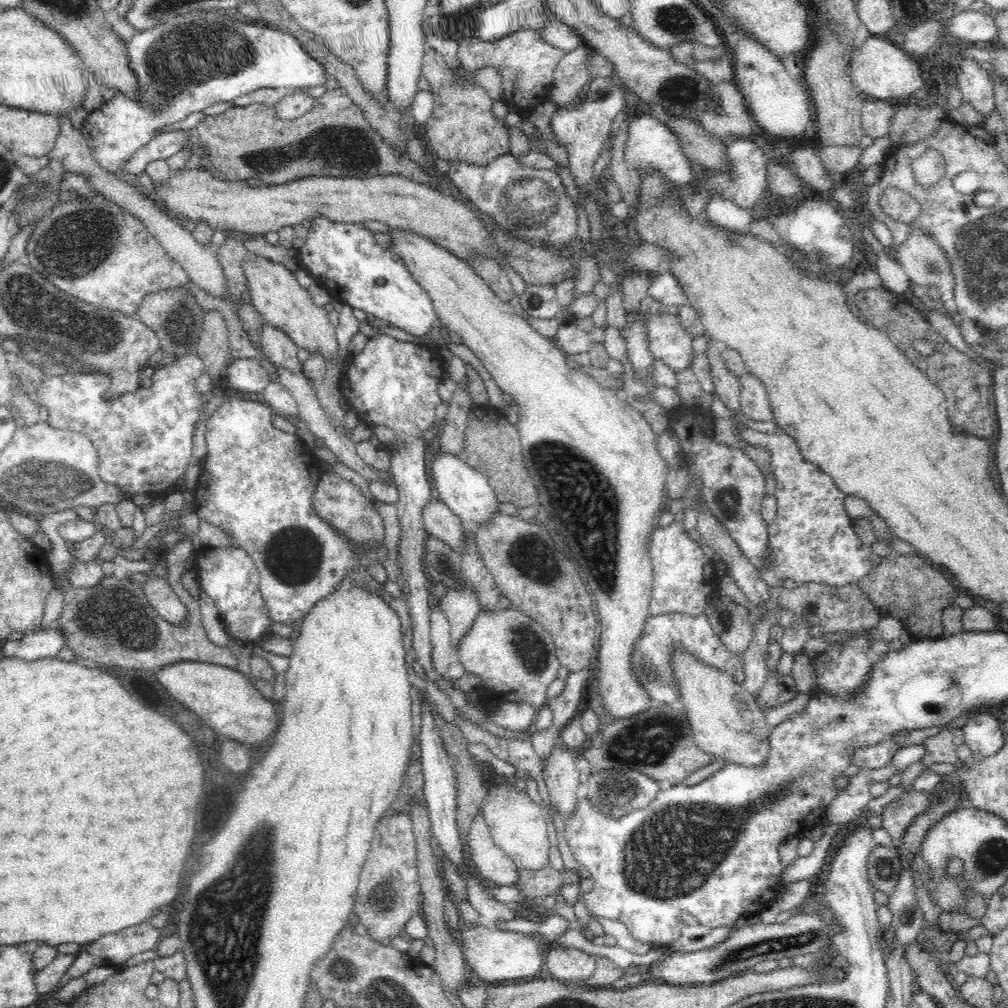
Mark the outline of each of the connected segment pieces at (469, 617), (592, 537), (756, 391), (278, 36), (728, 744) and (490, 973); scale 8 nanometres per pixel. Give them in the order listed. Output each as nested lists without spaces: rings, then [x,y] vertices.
[[[468,587],[448,588],[446,595],[439,600],[439,605],[450,623],[450,639],[456,656],[459,642],[481,612],[478,593]]]
[[[390,229],[389,234],[391,242],[393,242],[389,245],[389,250],[391,250],[391,253],[395,254],[395,256],[401,258],[401,261],[410,271],[412,278],[428,293],[428,296],[432,299],[435,313],[439,316],[439,320],[445,324],[453,338],[472,350],[480,359],[480,362],[482,362],[486,371],[491,375],[491,378],[497,383],[497,386],[505,393],[511,402],[514,402],[518,406],[518,430],[521,437],[523,459],[525,460],[527,469],[531,474],[532,480],[537,488],[537,493],[539,494],[538,505],[542,508],[543,517],[544,512],[548,512],[548,516],[550,516],[552,520],[558,520],[558,522],[554,522],[554,526],[556,526],[556,530],[566,538],[566,542],[568,542],[572,554],[576,556],[576,560],[580,562],[580,568],[584,570],[584,572],[580,572],[580,574],[582,574],[582,578],[586,578],[586,582],[590,584],[590,590],[592,590],[592,594],[594,594],[594,598],[596,598],[601,633],[598,644],[598,648],[600,649],[599,655],[595,660],[600,660],[600,664],[602,664],[602,666],[598,666],[598,670],[600,670],[600,684],[598,684],[598,686],[599,694],[601,695],[600,702],[604,712],[610,712],[614,719],[628,718],[634,716],[634,714],[638,714],[638,712],[644,712],[646,708],[653,706],[654,702],[648,696],[648,691],[644,689],[644,685],[638,681],[636,673],[632,673],[630,660],[633,658],[634,644],[636,644],[636,640],[640,638],[640,634],[642,634],[642,630],[644,630],[644,624],[646,624],[648,618],[651,617],[649,610],[653,584],[653,566],[650,555],[648,554],[649,538],[656,526],[658,515],[661,513],[662,498],[667,494],[664,484],[666,484],[668,469],[664,459],[660,457],[658,452],[657,444],[659,442],[659,436],[654,433],[654,430],[650,427],[650,422],[646,421],[646,419],[643,418],[643,415],[632,408],[626,401],[621,402],[618,400],[616,391],[604,389],[596,380],[594,380],[594,378],[574,370],[569,361],[569,357],[563,350],[560,350],[560,347],[556,345],[553,339],[544,337],[544,335],[532,328],[528,323],[528,320],[519,317],[514,311],[514,308],[500,299],[490,288],[490,285],[486,283],[470,265],[468,265],[468,262],[459,259],[455,254],[442,248],[442,246],[430,242],[426,237],[422,237],[422,235],[414,234],[402,229]]]
[[[745,373],[740,379],[740,405],[745,417],[756,422],[770,422],[773,413],[765,385],[754,375]]]
[[[217,9],[211,10],[210,12],[184,14],[183,16],[176,17],[169,22],[158,24],[156,27],[151,27],[144,31],[137,31],[136,34],[132,36],[132,40],[127,42],[127,55],[129,65],[137,78],[139,97],[134,101],[134,99],[126,97],[124,93],[116,92],[110,101],[102,103],[99,108],[94,109],[88,114],[80,130],[82,131],[83,137],[88,140],[88,146],[92,149],[92,156],[94,157],[94,160],[98,162],[98,165],[102,169],[105,169],[111,176],[118,175],[118,179],[139,189],[141,189],[140,176],[136,174],[121,174],[121,167],[125,164],[128,158],[132,158],[132,154],[134,154],[136,150],[140,150],[140,148],[146,146],[152,138],[156,138],[158,134],[166,132],[166,128],[170,128],[172,124],[176,124],[176,122],[184,120],[184,118],[189,114],[192,114],[192,112],[205,112],[205,109],[208,108],[208,106],[217,105],[220,102],[231,102],[231,100],[242,96],[242,94],[248,94],[248,92],[254,92],[254,90],[258,90],[260,88],[277,88],[284,89],[285,91],[292,91],[295,88],[301,89],[322,86],[325,80],[330,77],[327,76],[327,72],[323,67],[323,64],[314,60],[305,51],[300,40],[294,38],[294,36],[287,32],[280,32],[267,26],[252,26],[252,22],[250,22],[250,24],[230,22],[225,12],[218,11]]]
[[[684,648],[672,652],[671,671],[679,686],[679,706],[685,710],[696,746],[700,750],[720,757],[726,763],[745,767],[760,766],[770,752],[766,710],[730,674],[700,663],[700,659]]]
[[[462,924],[462,946],[465,960],[486,982],[498,980],[530,980],[543,974],[544,952],[531,935],[504,932],[495,928],[485,928],[481,924]]]

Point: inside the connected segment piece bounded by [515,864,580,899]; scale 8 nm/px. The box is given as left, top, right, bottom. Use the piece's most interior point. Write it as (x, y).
(545, 882)

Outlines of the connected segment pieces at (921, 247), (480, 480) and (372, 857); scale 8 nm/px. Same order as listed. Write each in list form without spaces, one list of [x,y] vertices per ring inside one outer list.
[[[913,223],[910,225],[912,225],[910,234],[906,236],[906,242],[897,247],[895,258],[903,265],[904,272],[908,275],[910,282],[927,289],[934,286],[940,288],[941,298],[937,307],[943,310],[942,305],[953,303],[955,282],[951,273],[950,261],[931,234],[927,234],[921,228],[915,228]]]
[[[438,452],[432,460],[431,472],[439,500],[444,502],[450,511],[468,526],[481,526],[482,523],[492,520],[494,514],[500,512],[498,511],[500,502],[496,498],[488,479],[480,471],[464,463],[458,455]]]
[[[391,812],[376,824],[370,851],[360,877],[353,913],[368,929],[369,938],[388,944],[396,936],[404,935],[404,924],[421,913],[422,888],[416,859],[416,840],[411,818],[407,813]]]

